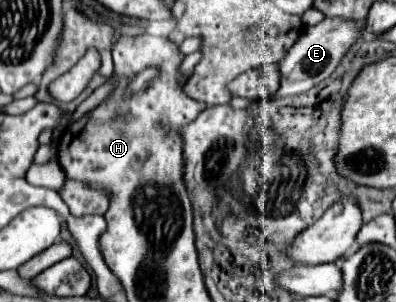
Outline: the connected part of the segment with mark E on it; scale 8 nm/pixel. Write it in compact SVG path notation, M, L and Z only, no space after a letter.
M322 20L316 26L302 28L294 46L290 46L286 56L278 62L278 72L280 72L278 98L302 94L302 92L310 90L314 84L326 80L336 70L336 66L340 64L344 50L348 50L348 46L352 46L352 42L356 42L362 36L362 30L364 30L362 26L364 24L356 24L356 22Z

